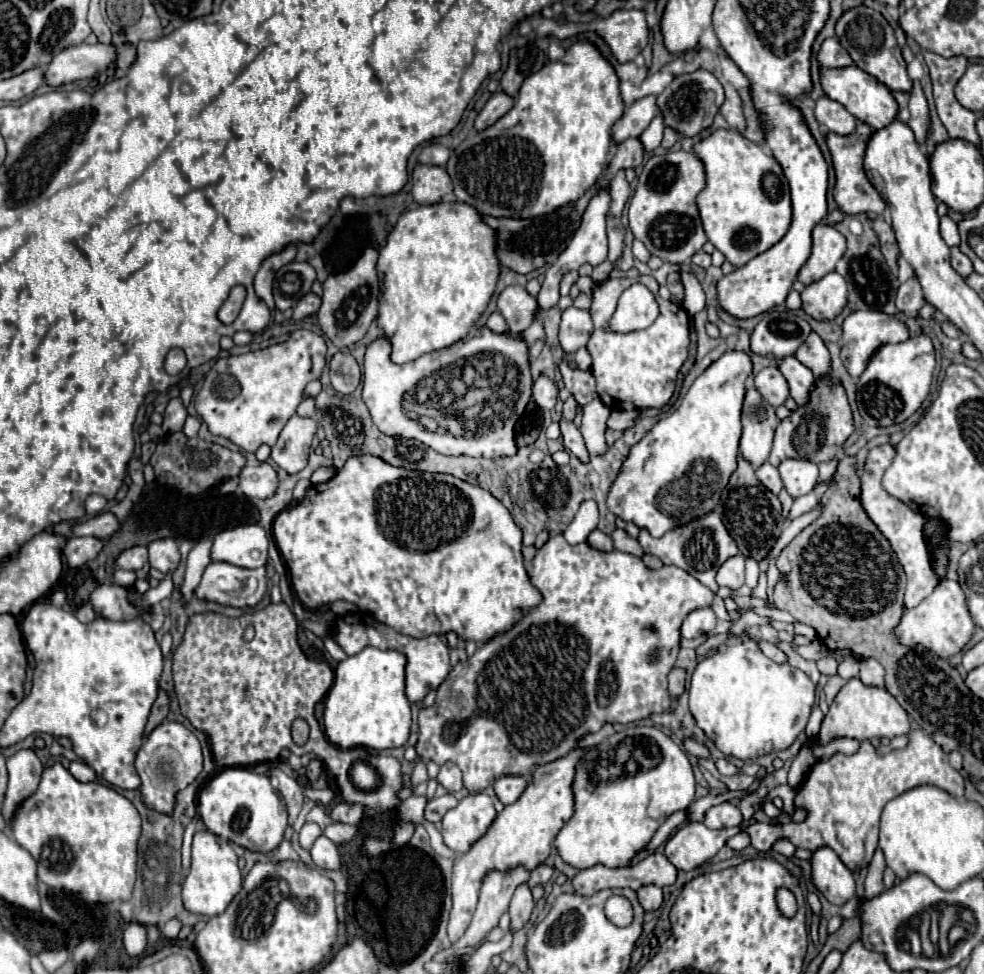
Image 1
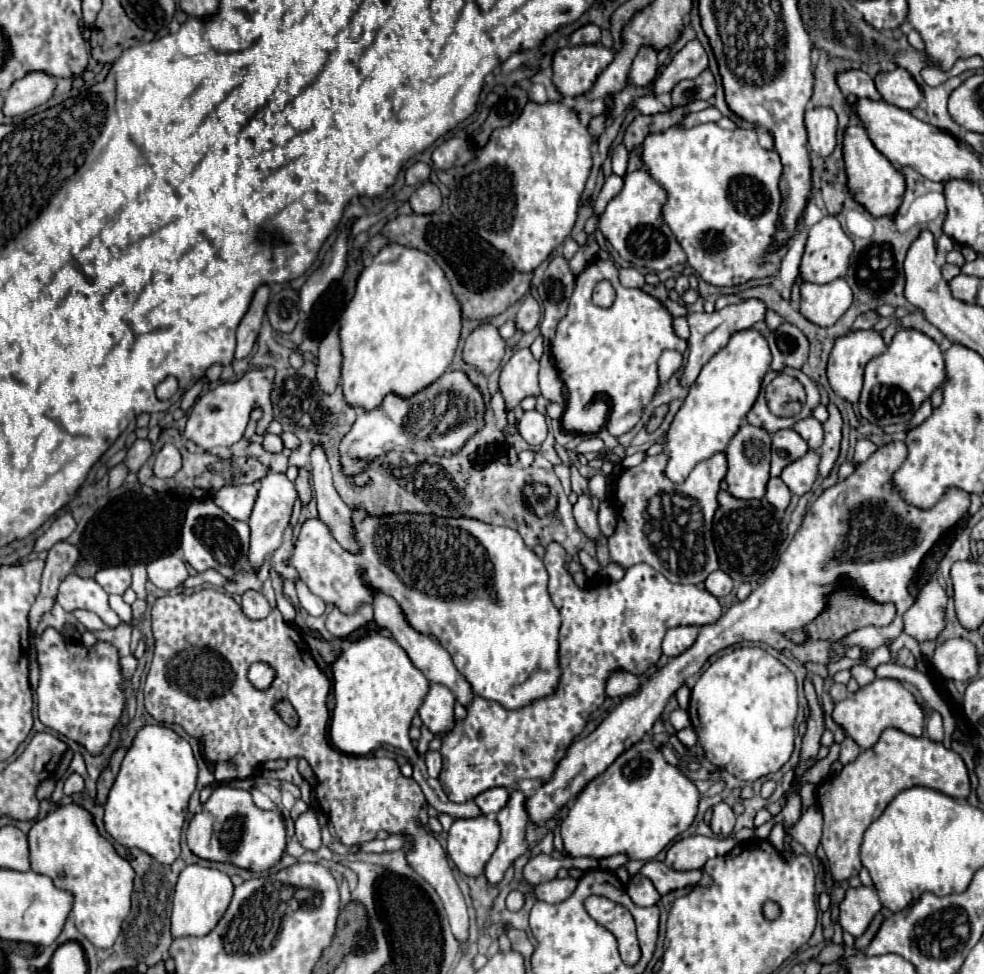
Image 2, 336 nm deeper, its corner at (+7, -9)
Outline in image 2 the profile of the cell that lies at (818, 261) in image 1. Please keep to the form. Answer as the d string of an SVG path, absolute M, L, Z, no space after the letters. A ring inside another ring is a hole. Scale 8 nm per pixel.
M825 216L809 228L803 254L801 276L805 282L827 284L847 274L849 256L853 252L851 238L843 232L835 216Z

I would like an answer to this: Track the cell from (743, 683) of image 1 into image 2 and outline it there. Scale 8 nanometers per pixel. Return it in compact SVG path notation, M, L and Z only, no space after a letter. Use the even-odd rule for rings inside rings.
M737 648L731 654L721 656L713 662L697 680L691 690L689 700L689 718L691 726L697 732L699 744L705 750L707 760L733 774L739 780L755 782L761 776L777 772L793 752L793 738L795 738L795 716L797 716L797 682L793 672L773 658L763 648Z

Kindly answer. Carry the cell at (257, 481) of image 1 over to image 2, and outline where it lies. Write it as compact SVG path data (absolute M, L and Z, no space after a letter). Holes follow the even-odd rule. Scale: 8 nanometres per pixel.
M243 484L243 486L223 486L213 502L225 510L231 518L235 520L249 520L253 504L257 498L257 488L253 484Z

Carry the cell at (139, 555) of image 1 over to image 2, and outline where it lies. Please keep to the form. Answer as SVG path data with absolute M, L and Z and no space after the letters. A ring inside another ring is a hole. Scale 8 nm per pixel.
M127 566L101 568L95 574L95 580L103 586L107 594L123 594L131 586L131 570Z

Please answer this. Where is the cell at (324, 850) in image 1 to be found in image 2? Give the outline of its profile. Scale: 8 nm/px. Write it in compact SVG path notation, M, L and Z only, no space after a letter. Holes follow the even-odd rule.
M313 808L295 820L295 836L307 850L317 850L321 846L321 826Z

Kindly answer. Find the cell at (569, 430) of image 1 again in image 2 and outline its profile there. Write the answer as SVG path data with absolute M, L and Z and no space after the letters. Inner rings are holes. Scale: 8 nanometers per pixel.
M579 496L577 504L573 506L573 514L575 514L575 522L579 526L579 530L595 542L595 546L599 544L601 538L601 530L597 524L597 512L591 506L591 498L589 496Z

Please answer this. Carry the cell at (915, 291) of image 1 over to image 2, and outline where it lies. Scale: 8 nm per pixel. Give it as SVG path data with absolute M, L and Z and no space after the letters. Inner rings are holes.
M869 310L869 312L865 312L865 314L861 314L861 316L857 316L857 320L853 322L853 326L851 326L851 330L865 330L865 328L873 328L875 324L877 324L877 314L873 312L873 310Z

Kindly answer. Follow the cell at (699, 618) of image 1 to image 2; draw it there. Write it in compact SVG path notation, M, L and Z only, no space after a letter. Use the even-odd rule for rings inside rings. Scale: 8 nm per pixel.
M697 626L671 628L663 638L663 654L669 658L683 654L687 648L693 646L693 642L697 640L697 634L699 634Z

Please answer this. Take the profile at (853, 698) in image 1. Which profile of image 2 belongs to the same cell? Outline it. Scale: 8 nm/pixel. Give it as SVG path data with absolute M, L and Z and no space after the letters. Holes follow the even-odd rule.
M875 678L871 684L859 688L851 698L837 702L833 710L833 720L843 726L843 730L861 746L861 748L871 748L879 740L881 732L885 728L897 728L905 734L911 736L921 736L923 734L923 724L925 724L925 714L923 706L919 704L917 696L899 680L889 680L889 678Z

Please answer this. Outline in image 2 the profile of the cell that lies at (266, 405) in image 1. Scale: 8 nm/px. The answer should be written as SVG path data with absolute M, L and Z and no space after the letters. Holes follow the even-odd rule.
M273 368L251 370L241 380L219 384L215 390L209 390L207 394L203 394L189 412L189 420L185 426L185 438L193 440L203 450L211 450L215 446L231 446L241 440L245 426L249 422L249 414L255 406L261 408L261 418L257 422L257 434L265 434L269 422L273 420L273 410L271 410L271 400L269 400L269 394L273 388L273 376L275 376Z

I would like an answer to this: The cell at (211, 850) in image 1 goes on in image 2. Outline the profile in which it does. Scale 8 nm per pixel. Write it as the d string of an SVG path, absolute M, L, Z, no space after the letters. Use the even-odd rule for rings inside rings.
M199 864L185 866L179 874L175 894L173 894L173 912L171 912L171 936L207 936L223 918L233 896L233 884L227 874L215 868L205 868Z

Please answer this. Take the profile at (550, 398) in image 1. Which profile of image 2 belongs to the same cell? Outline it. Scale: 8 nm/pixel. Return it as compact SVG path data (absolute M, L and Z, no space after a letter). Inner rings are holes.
M531 410L525 412L523 418L517 424L519 434L529 446L541 446L541 442L547 438L547 424L545 424L545 414Z

